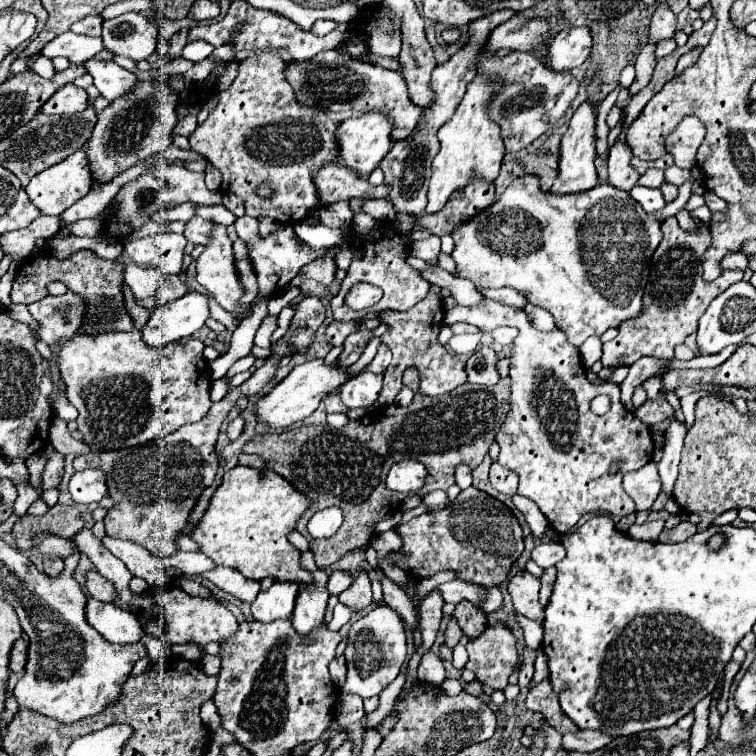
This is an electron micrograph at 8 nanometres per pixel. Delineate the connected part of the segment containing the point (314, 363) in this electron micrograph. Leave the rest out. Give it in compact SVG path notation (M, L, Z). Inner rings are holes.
M309 359L307 363L295 367L269 395L261 397L257 401L255 413L261 417L263 423L269 423L273 427L289 427L297 421L303 421L305 417L309 417L319 407L321 399L339 391L341 385L349 379L351 379L351 375L337 361L325 363L325 359Z

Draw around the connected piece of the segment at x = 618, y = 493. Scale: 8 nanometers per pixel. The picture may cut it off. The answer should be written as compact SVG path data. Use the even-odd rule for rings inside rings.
M487 299L481 307L461 307L455 305L453 309L445 311L443 325L453 325L457 321L467 321L477 325L479 329L491 331L493 327L507 325L517 327L519 337L513 341L513 355L511 355L511 411L505 417L505 423L501 431L497 431L497 441L501 447L499 463L505 469L511 469L519 475L519 489L517 493L523 497L529 497L539 505L539 509L545 513L549 523L557 533L567 533L585 513L611 513L619 517L627 517L629 513L635 513L635 501L627 497L627 493L621 487L621 479L629 471L637 471L653 457L653 439L651 431L645 423L641 423L631 411L623 407L619 401L619 387L615 383L591 383L585 375L585 365L581 363L579 349L571 343L567 343L563 331L553 333L541 333L533 329L527 315L519 307L509 307L499 301ZM599 393L607 393L611 397L611 409L605 415L595 415L589 409L589 403ZM611 463L621 463L621 471L611 473Z

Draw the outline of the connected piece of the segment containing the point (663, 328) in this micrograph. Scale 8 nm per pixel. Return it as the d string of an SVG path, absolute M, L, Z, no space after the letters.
M669 217L661 223L663 241L651 259L651 273L645 285L643 311L619 325L619 335L613 341L603 343L603 365L615 365L625 357L625 365L635 363L643 355L657 359L671 359L675 345L683 343L687 335L697 333L697 321L703 311L709 307L711 299L721 295L729 285L737 283L743 277L743 271L723 271L721 277L707 283L703 279L703 255L711 245L707 231L699 235L685 233L675 217Z

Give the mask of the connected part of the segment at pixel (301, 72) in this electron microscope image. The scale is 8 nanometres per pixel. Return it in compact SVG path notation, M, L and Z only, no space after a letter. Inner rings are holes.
M335 51L319 53L317 57L309 61L293 61L287 65L287 81L295 89L295 95L303 105L313 105L323 111L371 111L371 109L383 109L391 115L395 127L393 127L393 139L407 139L419 125L421 117L425 115L427 107L419 107L411 101L407 93L405 79L395 73L387 71L373 63L363 63L355 57L335 55Z

